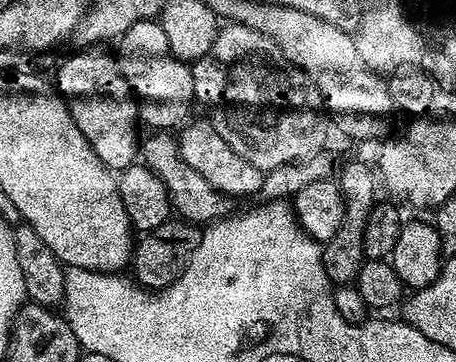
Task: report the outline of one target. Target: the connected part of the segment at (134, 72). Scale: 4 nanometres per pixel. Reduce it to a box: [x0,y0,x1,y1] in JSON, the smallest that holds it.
[117,21,195,132]

